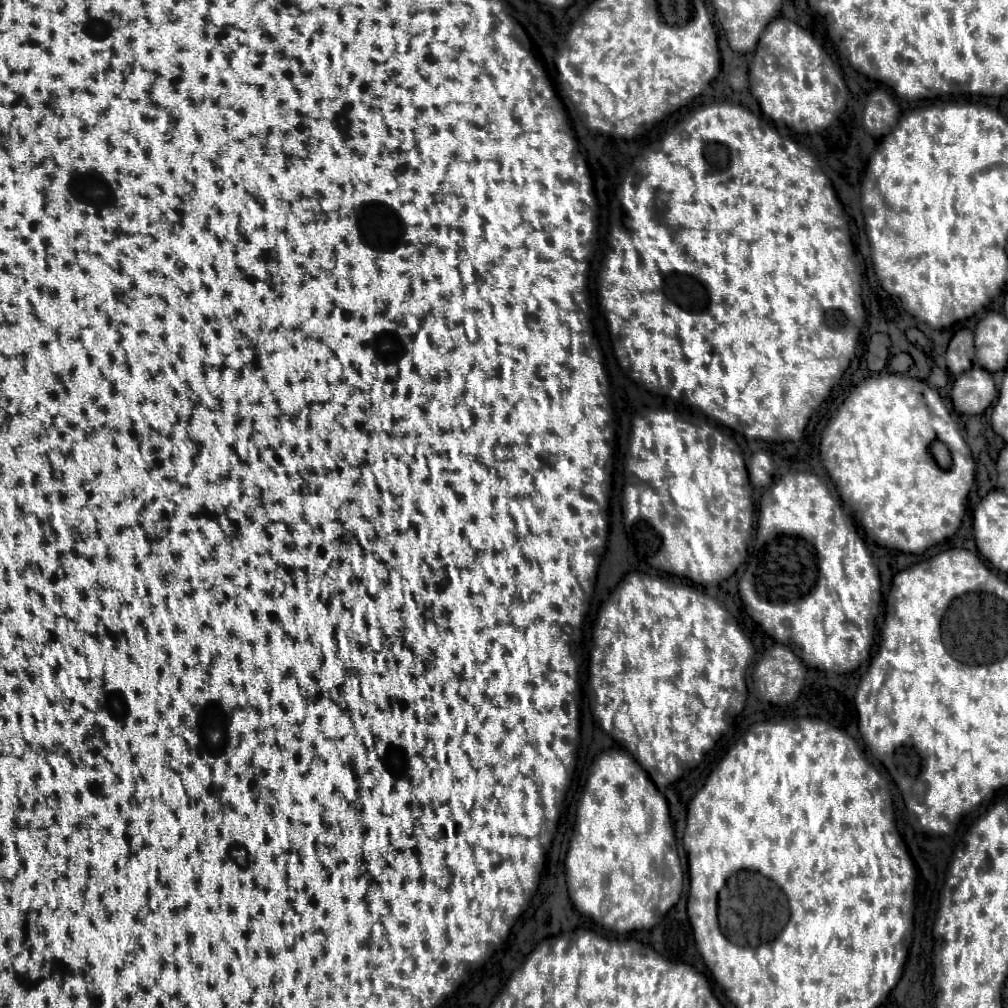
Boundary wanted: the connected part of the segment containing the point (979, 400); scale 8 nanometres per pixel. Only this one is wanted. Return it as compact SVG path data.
M977 364L971 368L971 372L959 376L951 390L953 408L959 414L983 414L995 396L997 388L993 376L983 372L983 368Z

